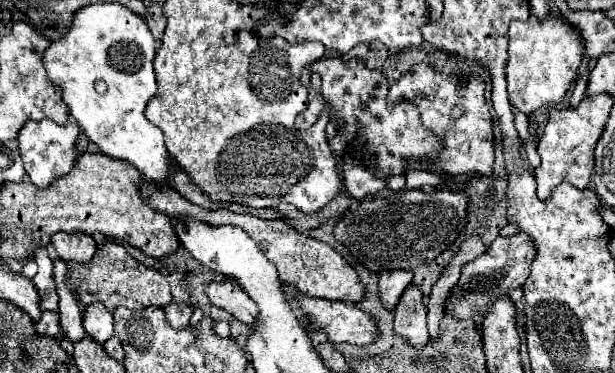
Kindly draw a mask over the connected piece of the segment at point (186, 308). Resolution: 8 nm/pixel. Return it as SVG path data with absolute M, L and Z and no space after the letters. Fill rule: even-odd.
M172 301L172 303L168 303L168 305L164 307L164 311L166 311L168 323L170 323L174 329L184 329L184 327L188 327L190 317L192 317L192 305Z

